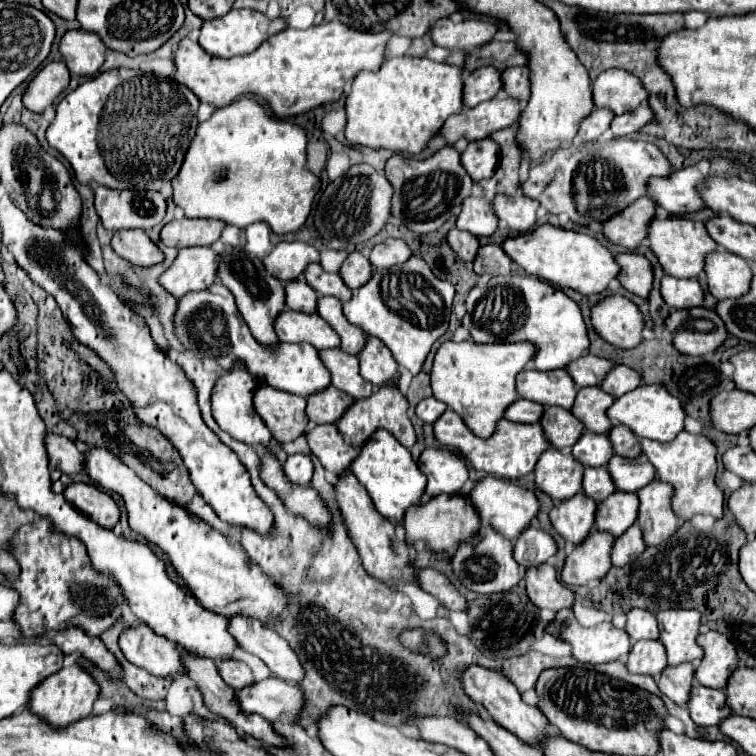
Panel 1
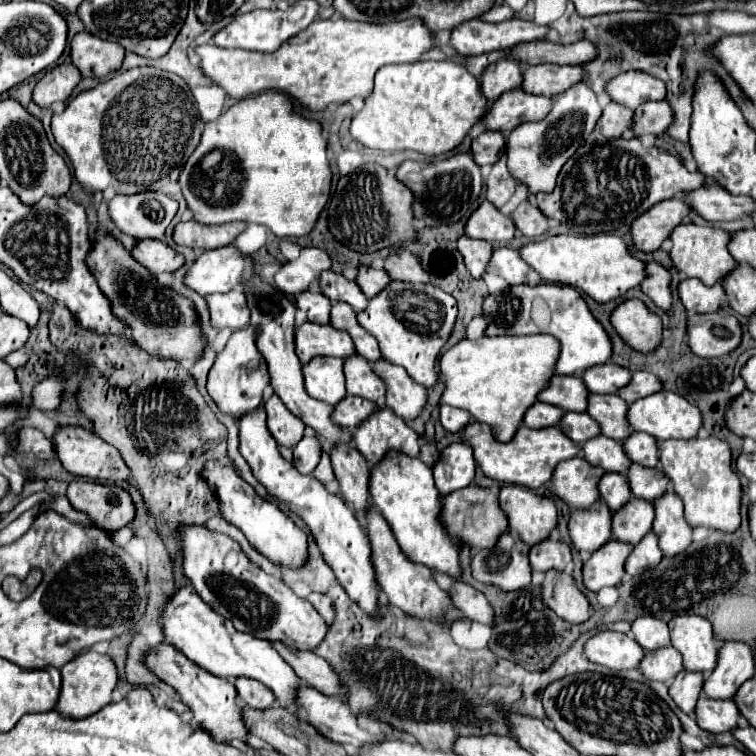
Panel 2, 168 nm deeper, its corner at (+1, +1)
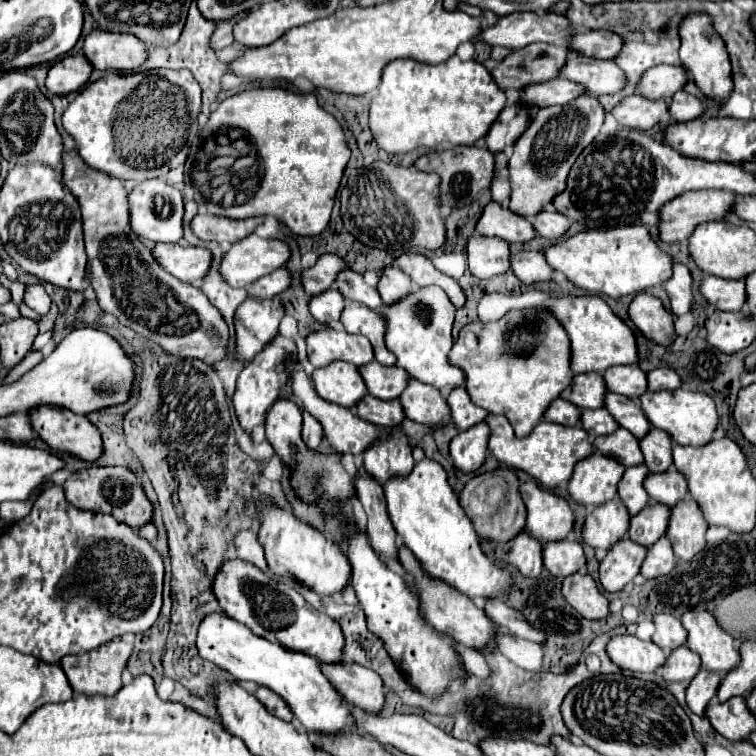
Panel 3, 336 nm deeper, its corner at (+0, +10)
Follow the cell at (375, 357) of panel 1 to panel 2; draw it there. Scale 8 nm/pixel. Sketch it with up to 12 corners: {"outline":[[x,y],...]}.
{"outline":[[379,357],[371,369],[385,381],[385,403],[411,421],[427,389],[401,365]]}

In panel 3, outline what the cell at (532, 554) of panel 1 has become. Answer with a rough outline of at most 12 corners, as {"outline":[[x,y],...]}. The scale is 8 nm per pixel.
{"outline":[[578,542],[544,544],[544,566],[566,578],[586,566]]}

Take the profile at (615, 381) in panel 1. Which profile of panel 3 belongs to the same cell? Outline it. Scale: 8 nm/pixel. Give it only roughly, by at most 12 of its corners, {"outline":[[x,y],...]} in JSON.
{"outline":[[672,368],[648,372],[648,388],[676,390],[682,386]]}

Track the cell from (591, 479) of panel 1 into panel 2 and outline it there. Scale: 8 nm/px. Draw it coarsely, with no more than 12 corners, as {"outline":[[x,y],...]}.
{"outline":[[605,473],[599,495],[617,511],[631,499],[623,473]]}

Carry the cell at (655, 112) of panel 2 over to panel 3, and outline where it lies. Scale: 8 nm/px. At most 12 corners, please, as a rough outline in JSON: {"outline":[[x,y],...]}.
{"outline":[[684,90],[674,94],[670,116],[698,118],[704,114],[704,104]]}

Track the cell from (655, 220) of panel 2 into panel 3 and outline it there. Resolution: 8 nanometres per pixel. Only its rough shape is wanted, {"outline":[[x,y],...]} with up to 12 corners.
{"outline":[[700,190],[660,210],[660,240],[684,242],[732,212],[730,190]]}

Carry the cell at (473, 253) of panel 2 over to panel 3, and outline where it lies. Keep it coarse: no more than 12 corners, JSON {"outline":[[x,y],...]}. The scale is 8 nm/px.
{"outline":[[472,236],[468,268],[476,278],[510,270],[510,248],[500,238]]}

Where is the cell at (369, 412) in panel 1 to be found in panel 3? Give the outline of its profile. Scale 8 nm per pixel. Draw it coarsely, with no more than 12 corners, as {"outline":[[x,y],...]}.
{"outline":[[392,430],[364,452],[364,470],[380,486],[414,468],[406,436]]}

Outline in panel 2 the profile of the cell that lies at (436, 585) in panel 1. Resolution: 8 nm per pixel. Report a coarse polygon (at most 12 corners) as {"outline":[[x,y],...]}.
{"outline":[[455,581],[449,597],[471,621],[493,625],[485,595]]}

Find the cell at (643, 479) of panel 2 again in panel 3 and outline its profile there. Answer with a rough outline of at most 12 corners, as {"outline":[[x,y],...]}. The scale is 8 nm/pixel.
{"outline":[[676,468],[650,474],[644,486],[652,502],[670,508],[688,496]]}

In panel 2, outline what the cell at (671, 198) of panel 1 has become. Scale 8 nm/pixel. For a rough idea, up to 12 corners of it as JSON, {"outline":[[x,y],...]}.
{"outline":[[715,181],[683,193],[707,221],[737,219],[755,209]]}

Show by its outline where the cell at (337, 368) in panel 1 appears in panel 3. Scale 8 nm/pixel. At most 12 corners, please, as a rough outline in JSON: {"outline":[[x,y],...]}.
{"outline":[[376,360],[360,370],[368,392],[400,398],[410,374]]}

